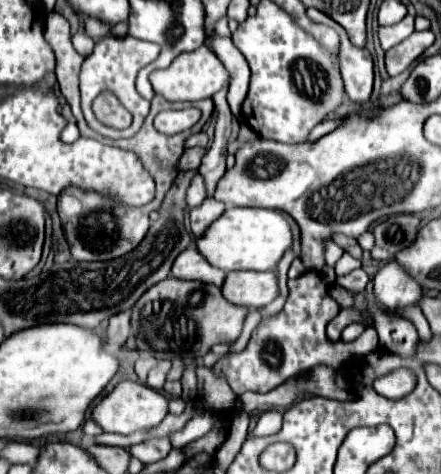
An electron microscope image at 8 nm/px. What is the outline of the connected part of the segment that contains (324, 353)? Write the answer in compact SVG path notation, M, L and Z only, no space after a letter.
M308 271L296 279L288 279L288 291L290 293L284 309L278 315L258 325L246 349L236 355L222 357L212 367L216 375L220 375L220 371L226 373L226 379L236 395L242 395L244 391L268 393L274 387L288 381L290 377L302 373L304 369L316 365L328 365L332 369L340 369L348 359L356 356L364 357L370 351L378 349L378 335L371 327L367 327L360 337L348 343L342 340L332 342L326 337L326 325L330 319L338 315L340 307L328 295L328 287L324 285L318 273Z

